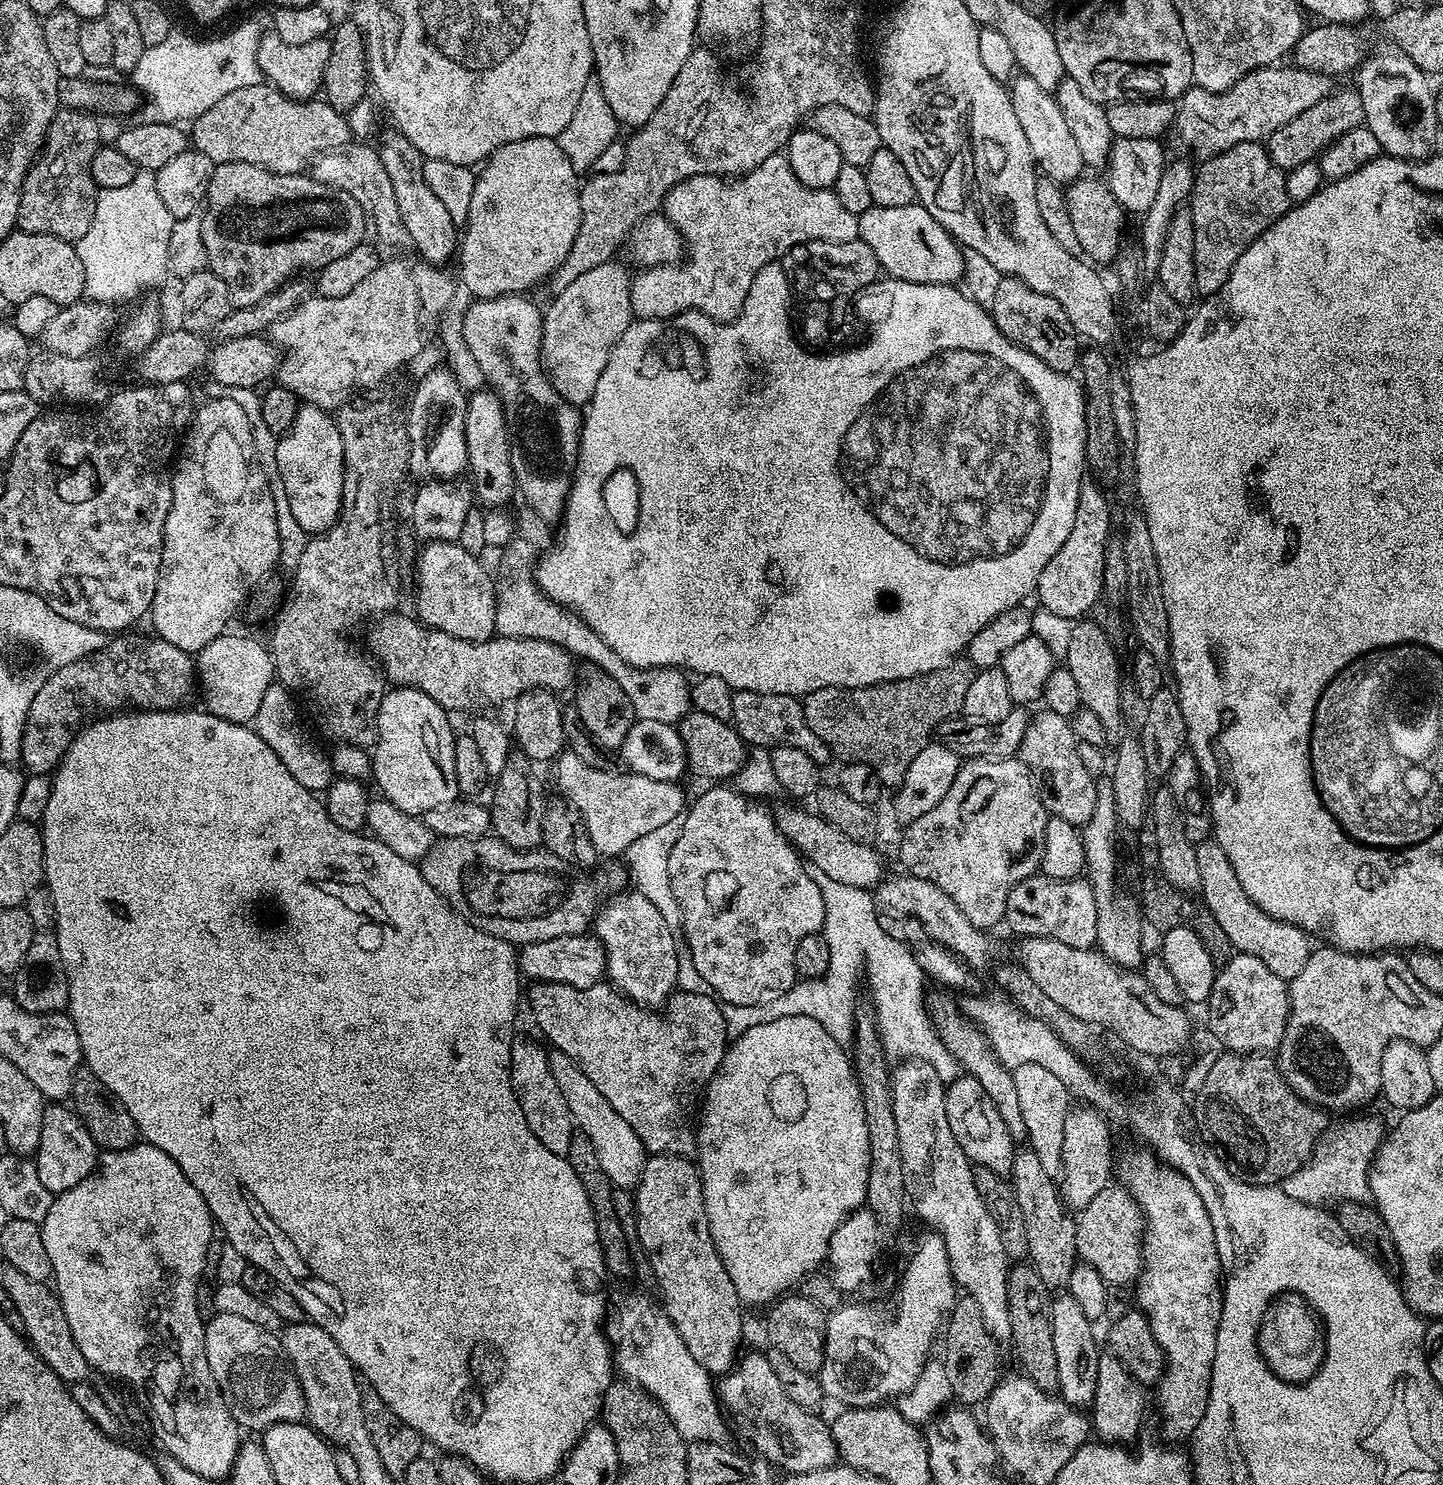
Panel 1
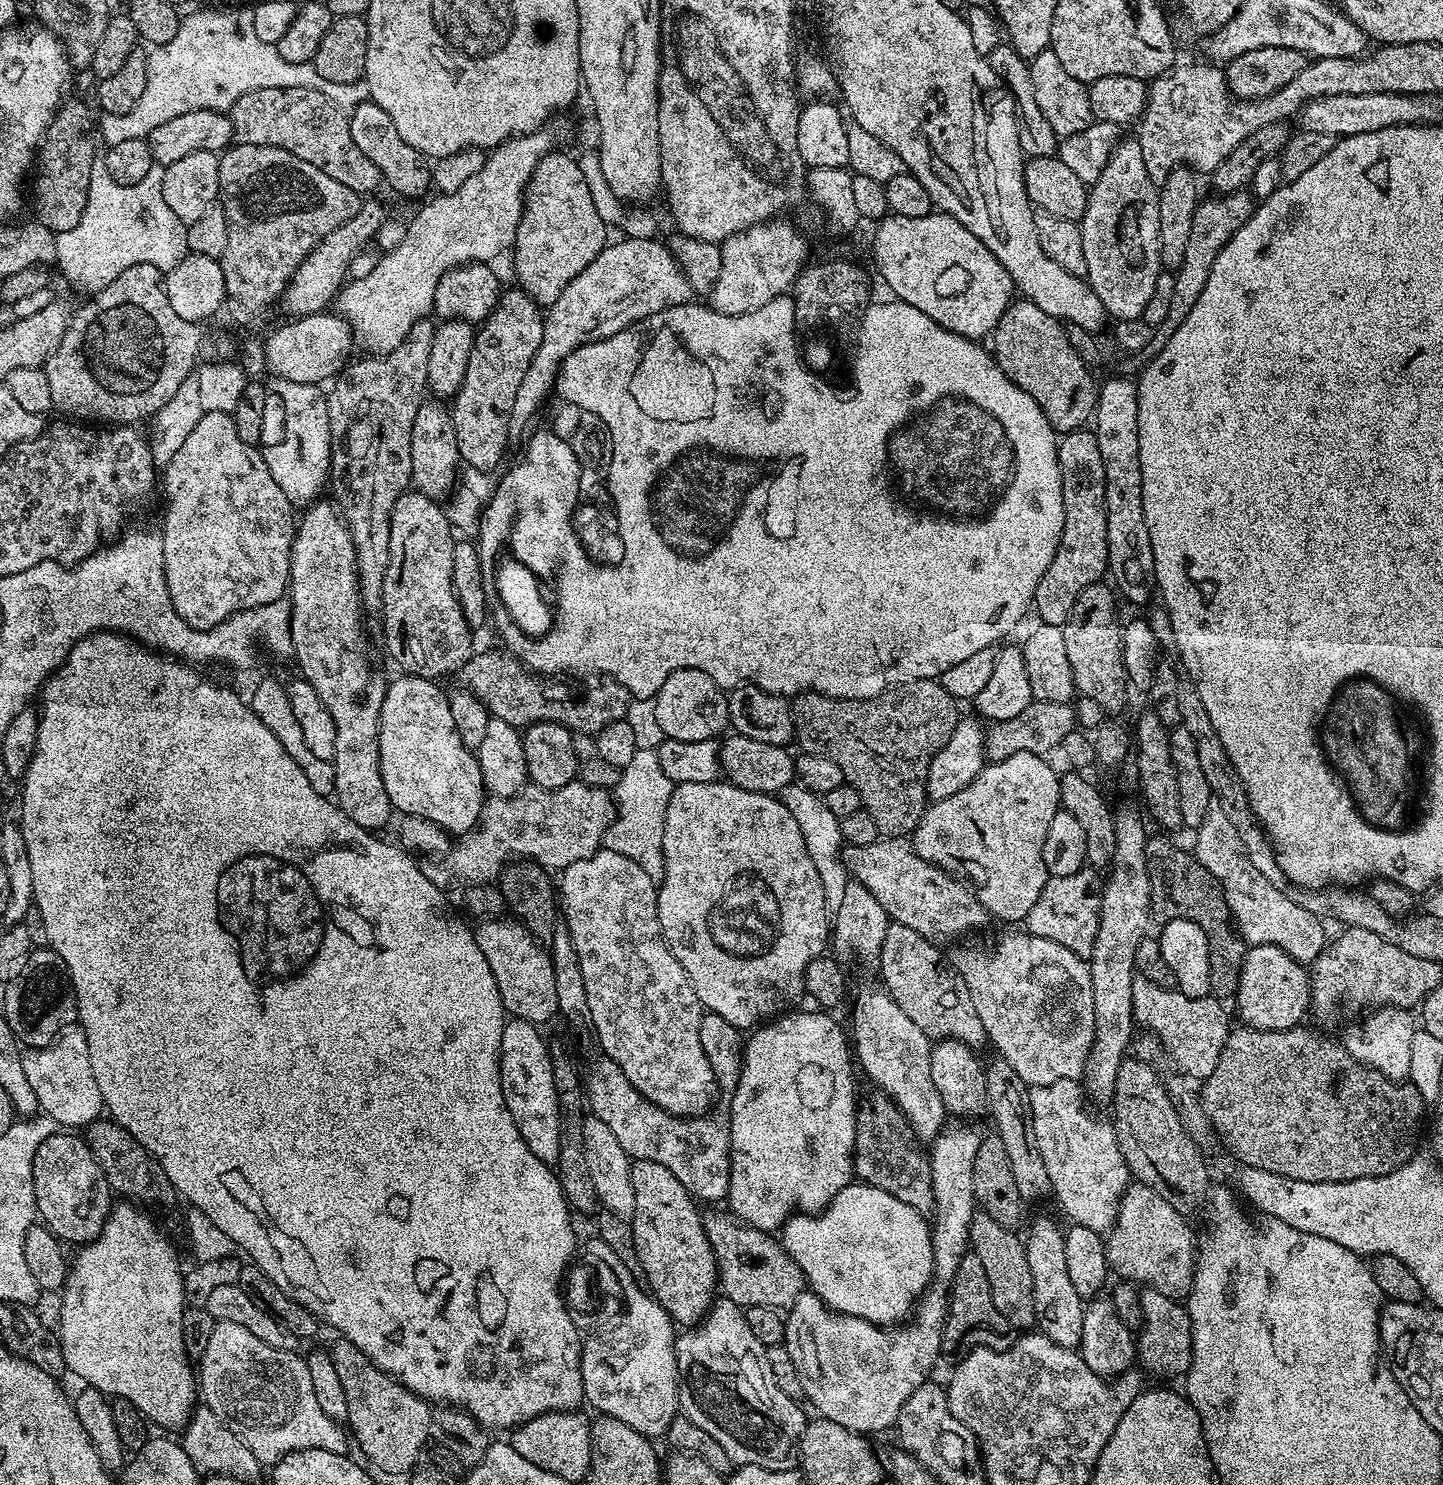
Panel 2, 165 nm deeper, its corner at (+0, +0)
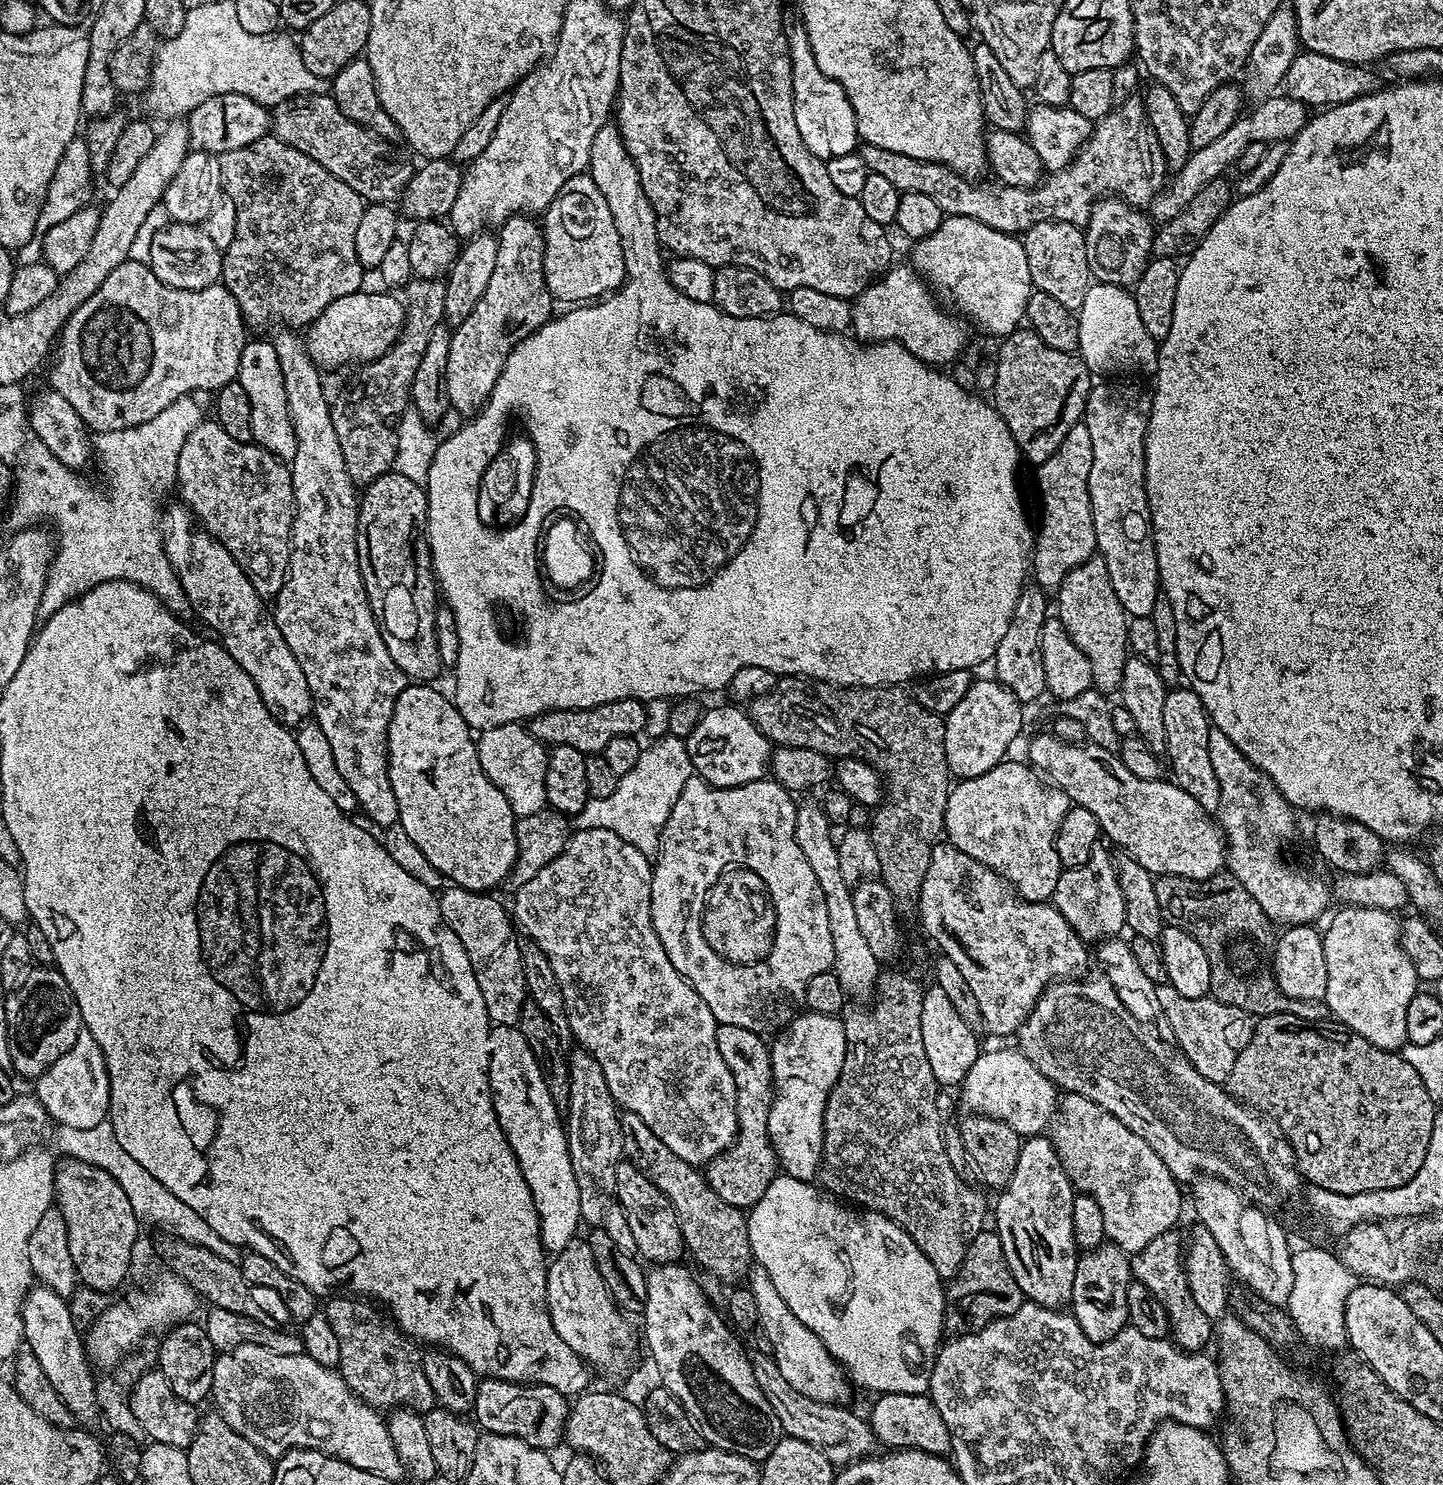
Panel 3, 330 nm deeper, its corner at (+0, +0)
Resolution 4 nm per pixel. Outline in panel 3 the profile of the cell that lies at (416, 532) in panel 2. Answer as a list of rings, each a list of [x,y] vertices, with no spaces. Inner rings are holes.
[[[393,470],[374,478],[374,482],[370,482],[363,489],[358,500],[356,519],[356,549],[362,582],[372,611],[376,613],[376,619],[380,622],[386,650],[390,650],[390,658],[398,662],[398,666],[412,682],[432,682],[435,681],[435,676],[442,672],[436,637],[438,585],[432,572],[432,555],[428,549],[427,531],[428,493],[425,485],[410,482],[410,478]]]

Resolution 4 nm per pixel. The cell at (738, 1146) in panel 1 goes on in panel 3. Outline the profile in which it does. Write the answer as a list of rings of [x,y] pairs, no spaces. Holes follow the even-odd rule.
[[[805,1011],[798,1014],[785,1028],[779,1029],[771,1041],[772,1053],[772,1105],[768,1118],[768,1133],[770,1142],[776,1151],[776,1159],[783,1175],[793,1176],[799,1180],[809,1182],[817,1179],[822,1168],[824,1155],[824,1115],[826,1114],[826,1102],[828,1093],[834,1090],[834,1086],[840,1077],[842,1062],[846,1058],[846,1030],[840,1016],[827,1016],[817,1012]]]

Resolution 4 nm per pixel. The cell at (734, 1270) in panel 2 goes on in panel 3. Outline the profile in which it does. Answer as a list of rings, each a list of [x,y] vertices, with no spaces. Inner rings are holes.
[[[621,1111],[620,1126],[624,1130],[625,1157],[636,1163],[648,1175],[650,1182],[670,1198],[687,1255],[692,1255],[708,1274],[721,1282],[740,1280],[743,1276],[745,1279],[753,1263],[745,1213],[718,1198],[705,1180],[703,1171],[698,1170],[696,1164],[678,1158],[678,1154],[674,1154],[674,1150],[670,1150],[670,1146],[666,1146],[666,1142],[662,1142],[662,1138],[658,1138],[658,1134],[638,1118],[638,1114]]]

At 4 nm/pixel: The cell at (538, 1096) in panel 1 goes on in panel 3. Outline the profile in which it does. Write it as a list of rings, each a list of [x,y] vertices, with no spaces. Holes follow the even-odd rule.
[[[511,1024],[495,1025],[490,1034],[490,1042],[492,1053],[488,1077],[494,1114],[506,1134],[510,1150],[514,1150],[514,1158],[518,1158],[518,1166],[522,1170],[522,1178],[526,1178],[526,1186],[530,1186],[534,1206],[540,1215],[540,1241],[545,1253],[555,1254],[561,1252],[571,1240],[577,1239],[579,1232],[576,1231],[582,1228],[578,1206],[578,1178],[574,1178],[574,1166],[570,1166],[568,1133],[562,1123],[562,1112],[554,1106],[554,1098],[550,1098],[550,1090],[544,1081],[544,1071],[540,1069],[540,1059],[534,1054],[534,1050],[530,1050],[530,1042],[526,1042],[519,1027]]]

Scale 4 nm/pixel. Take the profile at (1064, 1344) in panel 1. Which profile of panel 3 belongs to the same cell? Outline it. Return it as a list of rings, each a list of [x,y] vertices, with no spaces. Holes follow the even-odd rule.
[[[1044,1134],[1027,1137],[1020,1145],[1018,1164],[1014,1166],[1014,1174],[1010,1182],[997,1195],[1000,1197],[997,1198],[996,1204],[994,1200],[994,1220],[996,1216],[994,1231],[1000,1236],[1008,1269],[1010,1274],[1014,1274],[1014,1282],[1018,1282],[1022,1294],[1033,1304],[1064,1310],[1072,1303],[1074,1274],[1078,1259],[1072,1217],[1073,1195],[1072,1179],[1066,1174],[1051,1139]]]

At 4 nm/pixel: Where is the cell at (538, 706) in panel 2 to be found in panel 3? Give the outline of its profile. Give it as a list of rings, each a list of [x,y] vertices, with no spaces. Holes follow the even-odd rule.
[[[619,700],[609,704],[599,704],[593,708],[571,708],[570,710],[554,710],[543,712],[527,721],[526,727],[534,738],[538,738],[545,746],[574,746],[574,750],[585,754],[603,753],[604,747],[614,738],[623,736],[639,737],[647,726],[647,710],[645,701]]]

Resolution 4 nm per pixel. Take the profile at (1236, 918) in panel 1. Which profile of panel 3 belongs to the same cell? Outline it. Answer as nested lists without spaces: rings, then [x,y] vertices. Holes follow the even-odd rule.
[[[1212,727],[1208,749],[1220,787],[1218,823],[1226,841],[1227,871],[1238,878],[1242,886],[1246,886],[1250,898],[1254,898],[1254,902],[1262,906],[1273,925],[1315,925],[1316,919],[1324,911],[1329,911],[1329,889],[1327,892],[1322,881],[1311,880],[1306,873],[1291,868],[1280,857],[1280,844],[1294,839],[1296,832],[1292,828],[1283,828],[1276,820],[1290,819],[1294,815],[1292,805],[1286,802],[1272,779],[1255,768],[1246,754],[1242,754],[1242,750],[1238,750],[1238,746],[1234,746],[1234,742],[1230,742],[1226,734],[1222,734],[1222,730]]]

